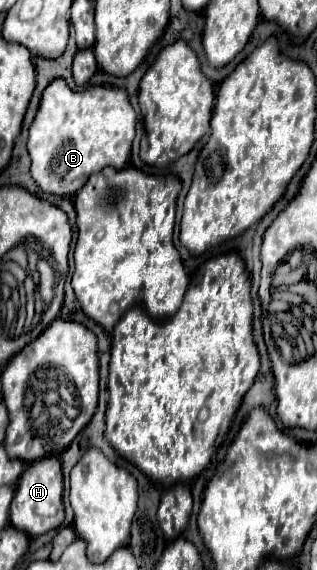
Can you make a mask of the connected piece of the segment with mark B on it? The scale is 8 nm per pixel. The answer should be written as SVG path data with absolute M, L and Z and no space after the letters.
M56 78L42 92L40 108L28 130L28 152L32 160L34 182L48 194L74 196L86 184L86 180L92 174L100 172L104 166L114 166L120 170L128 164L134 140L134 126L136 126L136 114L130 104L130 96L124 88L90 86L82 92L76 92L66 84L64 78Z

